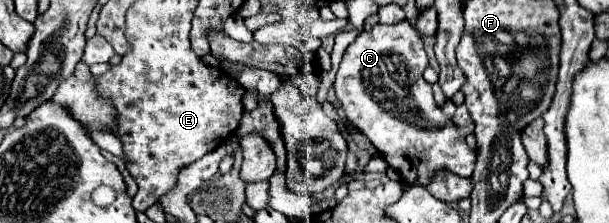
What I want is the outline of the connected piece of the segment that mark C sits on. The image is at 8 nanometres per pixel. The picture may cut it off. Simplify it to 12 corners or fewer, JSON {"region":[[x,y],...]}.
{"region":[[408,21],[346,49],[336,95],[408,185],[476,151],[434,101]]}

